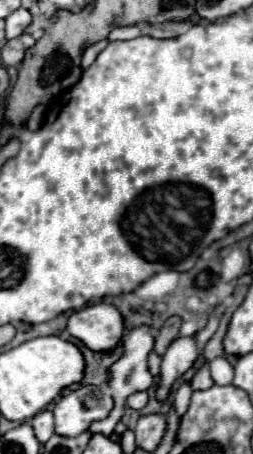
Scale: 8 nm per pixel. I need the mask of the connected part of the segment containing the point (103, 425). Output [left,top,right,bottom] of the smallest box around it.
[89,326,155,436]

